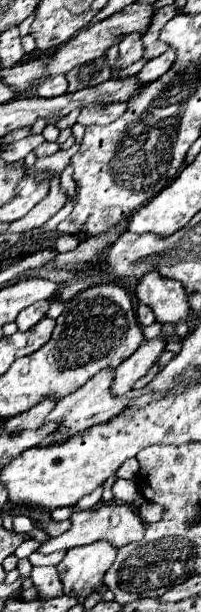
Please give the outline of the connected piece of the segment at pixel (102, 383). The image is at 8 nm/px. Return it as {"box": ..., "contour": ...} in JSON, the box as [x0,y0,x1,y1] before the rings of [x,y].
{"box":[41,369,129,447],"contour":[[[109,369],[97,373],[97,375],[95,375],[89,383],[85,383],[81,389],[77,389],[77,391],[71,393],[69,397],[63,397],[61,401],[55,403],[53,413],[47,415],[45,423],[57,423],[57,429],[41,441],[43,447],[53,445],[55,441],[59,441],[59,437],[71,437],[71,435],[81,433],[81,431],[89,429],[89,427],[93,427],[93,425],[105,423],[105,421],[109,421],[111,417],[115,417],[117,413],[123,411],[123,407],[125,407],[129,401],[127,401],[127,399],[121,399],[121,397],[117,399],[117,397],[113,397],[113,395],[109,393],[109,385],[111,385],[111,381],[113,381],[113,373],[115,373],[115,371],[109,371]]]}

